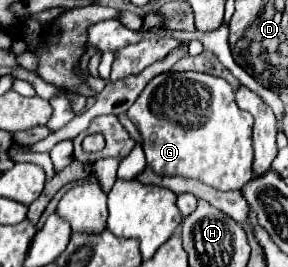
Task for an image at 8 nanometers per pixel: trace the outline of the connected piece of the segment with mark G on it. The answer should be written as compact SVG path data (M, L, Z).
M163 72L145 86L145 90L139 94L139 98L129 108L127 114L143 136L143 150L147 156L147 164L155 172L163 176L195 178L217 190L241 190L243 184L251 180L253 120L249 112L239 110L239 106L235 104L235 90L227 80L201 72Z

